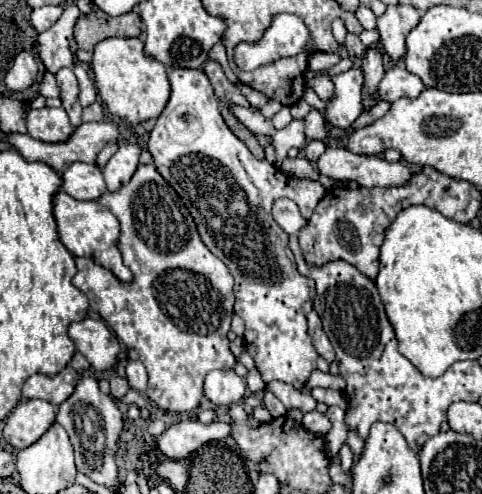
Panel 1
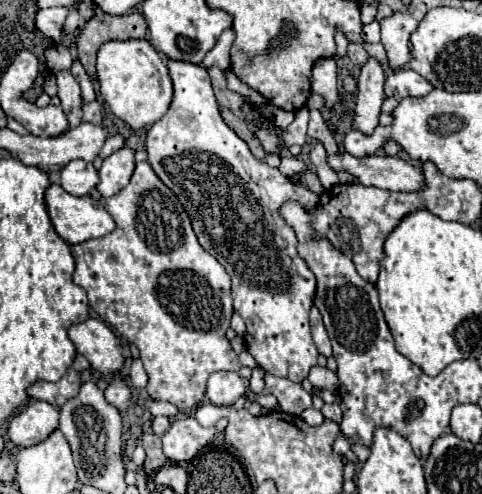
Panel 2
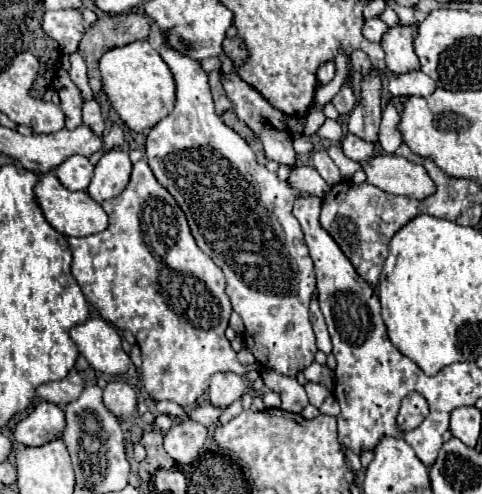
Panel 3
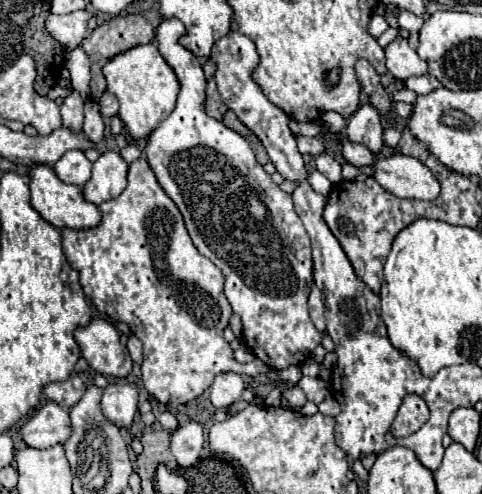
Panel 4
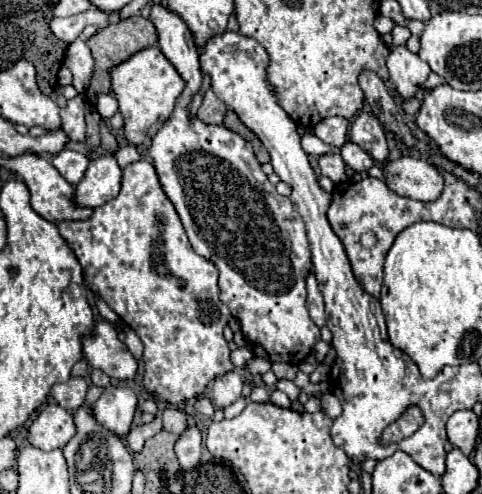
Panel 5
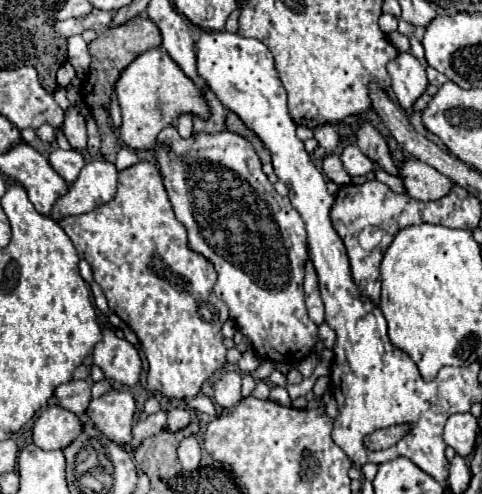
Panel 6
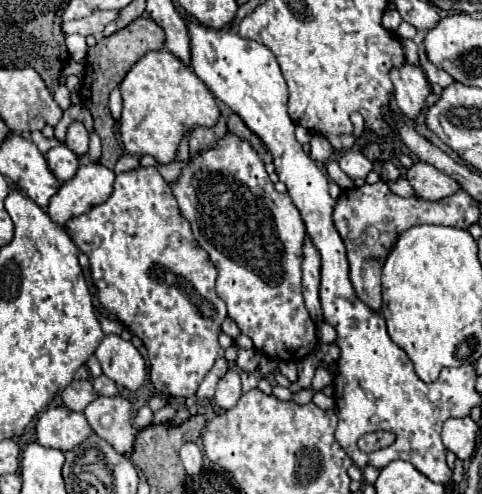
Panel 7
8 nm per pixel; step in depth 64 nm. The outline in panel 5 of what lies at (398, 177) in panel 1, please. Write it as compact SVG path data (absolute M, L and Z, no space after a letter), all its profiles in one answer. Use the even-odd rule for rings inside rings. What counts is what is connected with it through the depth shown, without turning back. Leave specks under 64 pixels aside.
M402 156L382 164L384 182L392 192L404 198L430 202L442 194L444 180L438 170L416 156Z

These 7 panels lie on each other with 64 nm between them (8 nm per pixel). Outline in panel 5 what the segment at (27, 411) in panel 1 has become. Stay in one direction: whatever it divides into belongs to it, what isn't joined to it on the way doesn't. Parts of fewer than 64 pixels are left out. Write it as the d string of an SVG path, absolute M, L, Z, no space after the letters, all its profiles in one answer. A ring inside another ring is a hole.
M50 402L28 428L28 442L40 450L64 448L76 434L72 414L66 408Z

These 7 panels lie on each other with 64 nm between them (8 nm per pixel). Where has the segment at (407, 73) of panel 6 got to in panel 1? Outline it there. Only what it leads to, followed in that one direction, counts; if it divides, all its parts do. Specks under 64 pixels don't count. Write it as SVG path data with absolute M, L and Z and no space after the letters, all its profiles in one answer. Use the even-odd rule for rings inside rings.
M410 4L388 6L386 12L378 18L378 32L382 38L382 46L394 62L402 60L406 52L404 38L418 22L420 22L420 12Z

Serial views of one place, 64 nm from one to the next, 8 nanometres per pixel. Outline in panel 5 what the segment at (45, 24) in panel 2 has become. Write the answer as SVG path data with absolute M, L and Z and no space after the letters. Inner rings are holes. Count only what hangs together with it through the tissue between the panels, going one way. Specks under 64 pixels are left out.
M88 10L88 12L76 14L76 16L68 16L68 18L52 18L50 30L58 40L72 44L72 40L76 40L82 34L84 26L88 26L88 24L96 24L98 28L104 28L104 26L108 26L108 18L100 10Z

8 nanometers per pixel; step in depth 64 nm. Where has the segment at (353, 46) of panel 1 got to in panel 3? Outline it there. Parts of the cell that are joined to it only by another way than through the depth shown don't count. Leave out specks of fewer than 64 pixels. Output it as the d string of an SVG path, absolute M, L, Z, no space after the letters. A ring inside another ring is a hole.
M360 50L352 52L352 54L350 54L350 64L352 64L354 70L358 70L362 76L368 76L368 72L370 72L370 60L368 60L366 52L360 52Z

